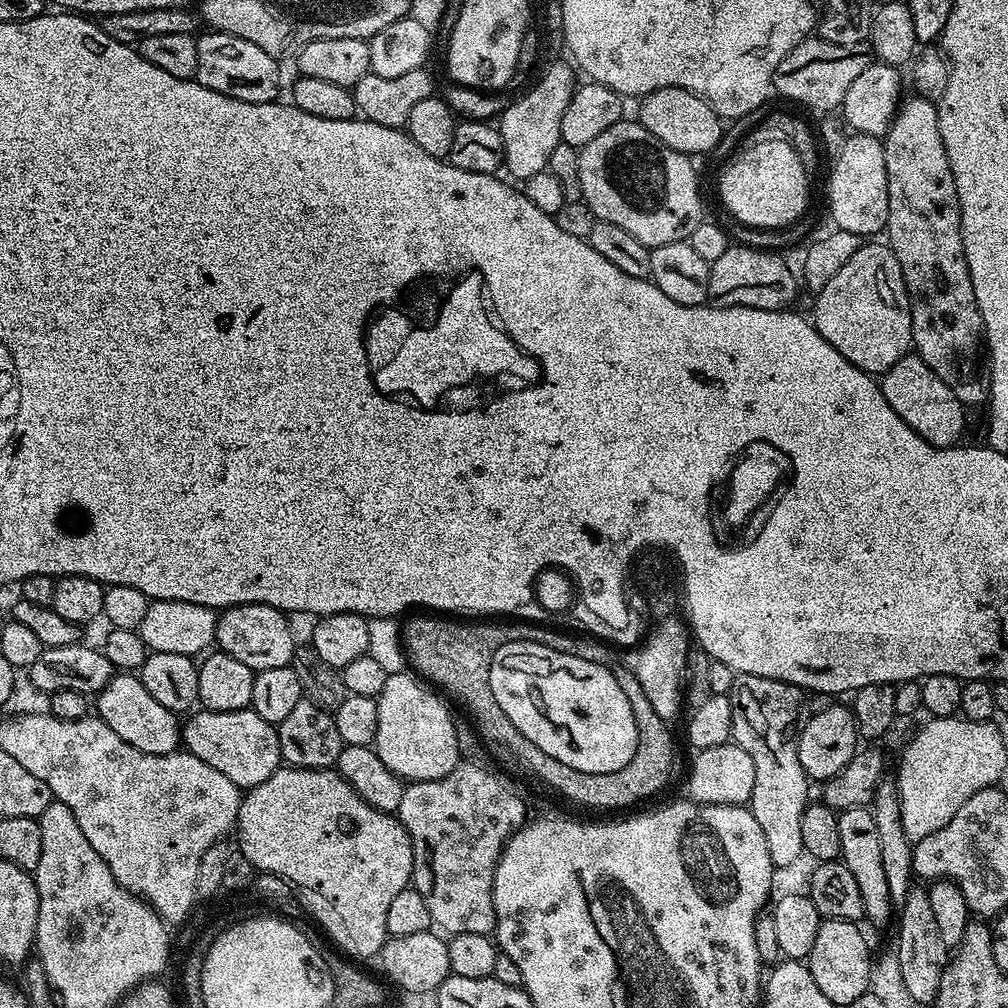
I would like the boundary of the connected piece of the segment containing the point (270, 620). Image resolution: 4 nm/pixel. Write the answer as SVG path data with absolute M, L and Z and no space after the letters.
M239 604L233 608L223 609L216 622L216 644L219 651L246 662L253 672L286 668L291 665L292 656L298 647L292 641L292 628L288 625L289 617L279 608L265 604Z

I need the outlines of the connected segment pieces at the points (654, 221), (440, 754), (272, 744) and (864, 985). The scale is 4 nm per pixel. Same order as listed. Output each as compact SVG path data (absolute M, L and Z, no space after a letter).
M622 118L617 124L610 126L610 130L606 130L606 134L598 134L598 138L594 138L594 142L590 142L585 148L579 149L583 203L587 204L589 210L596 215L597 220L614 222L614 226L622 226L622 230L627 230L632 237L638 238L638 242L642 242L650 250L658 246L673 244L679 240L687 241L689 234L701 224L703 216L700 215L704 212L703 206L700 205L700 188L696 185L696 172L692 169L693 161L684 153L670 150L670 146L658 142L658 138L654 138L654 134L650 134L650 130L643 128L635 119L628 119Z
M407 671L388 675L386 686L382 686L376 701L376 753L382 762L386 762L386 770L405 782L430 782L446 778L446 774L461 763L456 720L448 713L449 705L431 687L425 686L415 675L408 675Z
M251 707L233 712L196 710L182 724L182 744L194 758L202 758L206 766L214 766L218 774L226 774L241 790L266 782L270 774L282 767L277 725L266 722Z
M821 919L818 935L806 961L818 990L822 990L822 994L837 1006L847 1006L869 991L874 955L868 949L868 940L860 927L859 923L850 920Z

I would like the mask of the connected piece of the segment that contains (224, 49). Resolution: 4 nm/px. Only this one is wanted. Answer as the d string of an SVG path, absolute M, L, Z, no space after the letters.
M208 30L205 33L204 37L196 40L198 70L194 79L199 84L210 90L218 90L218 94L238 98L242 102L270 104L279 97L276 95L280 92L281 65L270 54L266 54L266 50L229 32Z

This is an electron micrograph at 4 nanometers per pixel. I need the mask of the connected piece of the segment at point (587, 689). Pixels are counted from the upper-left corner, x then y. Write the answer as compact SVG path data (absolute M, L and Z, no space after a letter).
M511 641L494 654L490 666L490 690L494 690L494 702L502 706L502 714L506 714L506 718L510 718L510 722L514 722L538 750L546 750L546 754L558 758L558 762L566 762L566 766L574 770L586 774L610 774L622 770L622 766L634 758L638 742L634 710L630 710L630 702L626 694L622 694L622 686L618 686L616 673L607 664L558 654L558 650L550 650L550 646L538 646L534 642Z

